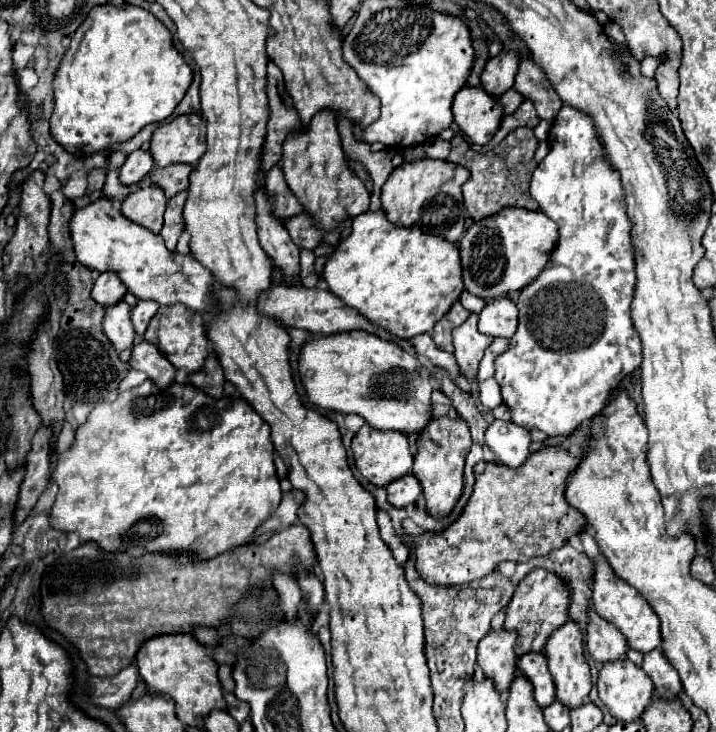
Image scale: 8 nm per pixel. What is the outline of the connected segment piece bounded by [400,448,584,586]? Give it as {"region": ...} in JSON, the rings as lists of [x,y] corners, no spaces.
{"region":[[[542,448],[528,456],[528,460],[518,468],[506,468],[494,462],[478,462],[476,464],[476,482],[458,520],[454,520],[442,532],[422,532],[416,538],[408,534],[400,536],[402,544],[410,548],[410,556],[414,556],[416,572],[434,586],[460,586],[472,580],[478,580],[490,574],[496,564],[504,560],[528,560],[534,556],[546,556],[558,546],[562,546],[568,536],[578,534],[584,526],[584,516],[578,510],[572,510],[564,500],[566,476],[578,466],[580,456],[570,456],[564,448]]]}

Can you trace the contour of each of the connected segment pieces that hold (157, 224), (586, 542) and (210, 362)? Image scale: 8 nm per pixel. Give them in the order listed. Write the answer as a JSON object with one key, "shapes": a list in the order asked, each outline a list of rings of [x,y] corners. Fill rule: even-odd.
{"shapes":[[[[154,184],[128,194],[122,202],[122,214],[128,220],[152,230],[154,234],[158,234],[162,228],[164,210],[166,210],[166,196]]],[[[582,530],[582,534],[578,534],[584,552],[594,560],[594,596],[592,596],[592,604],[598,616],[602,616],[606,622],[614,624],[626,638],[628,646],[634,650],[640,650],[642,654],[652,652],[652,648],[660,646],[660,620],[656,616],[656,612],[650,608],[650,604],[646,602],[646,598],[632,586],[626,586],[626,582],[618,576],[614,576],[614,570],[610,568],[610,564],[606,564],[604,556],[598,550],[596,540],[590,536],[588,530]]],[[[212,350],[206,358],[206,364],[202,372],[192,372],[188,376],[188,382],[196,388],[202,388],[206,394],[220,398],[222,396],[222,384],[224,384],[224,372],[218,360],[218,354]]]]}

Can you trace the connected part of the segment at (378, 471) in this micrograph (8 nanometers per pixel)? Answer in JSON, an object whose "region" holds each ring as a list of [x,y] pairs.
{"region":[[[364,424],[352,438],[352,452],[360,474],[376,486],[388,486],[390,482],[406,476],[412,470],[414,456],[410,452],[410,444],[404,432],[382,432]]]}

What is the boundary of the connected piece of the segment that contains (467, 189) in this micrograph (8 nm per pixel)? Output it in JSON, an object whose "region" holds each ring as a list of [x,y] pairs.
{"region":[[[516,128],[512,130],[492,152],[490,156],[484,154],[474,154],[462,138],[454,136],[450,140],[450,154],[448,154],[448,162],[460,164],[464,168],[470,170],[470,180],[464,184],[462,192],[464,192],[464,206],[468,210],[468,214],[474,220],[486,218],[490,214],[496,214],[498,210],[502,210],[504,206],[520,206],[520,208],[528,208],[528,210],[538,210],[538,204],[530,198],[528,192],[528,184],[532,178],[532,170],[536,168],[534,162],[534,150],[538,148],[538,138],[534,136],[532,128]]]}

